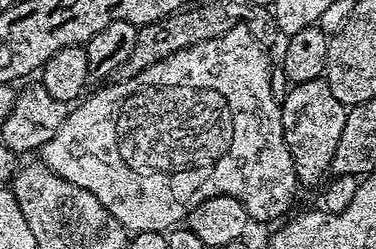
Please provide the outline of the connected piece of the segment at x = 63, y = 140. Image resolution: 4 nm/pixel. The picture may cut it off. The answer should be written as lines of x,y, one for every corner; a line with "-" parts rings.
248,27
232,28
219,38
211,38
202,44
179,50
173,56
153,64
149,68
134,71
130,80
121,80
118,84
109,84
98,90
94,96
86,95
76,105
77,109
70,111
65,117
63,126
47,142
43,149
43,163
55,174
90,191
103,206
118,219
130,233
164,232
168,233
174,226
180,225
188,217
199,202
207,202
207,198
216,196
233,196
245,207
250,221
277,220
280,221
285,211
293,204
293,191
298,191
295,166
291,162
291,150
287,150
285,131
281,121
281,106
279,100
273,96
271,78
273,68
269,64
269,56
261,49
261,44
249,33

